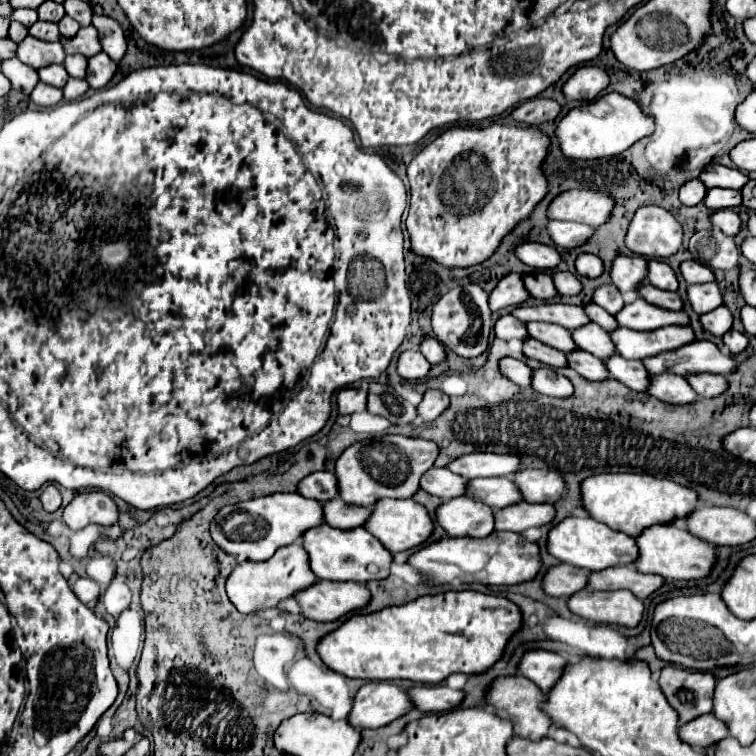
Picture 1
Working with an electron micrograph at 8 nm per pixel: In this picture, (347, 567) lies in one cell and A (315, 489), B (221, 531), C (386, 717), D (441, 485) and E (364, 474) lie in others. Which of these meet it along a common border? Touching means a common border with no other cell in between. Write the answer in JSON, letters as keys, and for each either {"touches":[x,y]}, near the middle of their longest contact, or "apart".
{"A":"apart","B":{"touches":[311,528]},"C":"apart","D":"apart","E":"apart"}

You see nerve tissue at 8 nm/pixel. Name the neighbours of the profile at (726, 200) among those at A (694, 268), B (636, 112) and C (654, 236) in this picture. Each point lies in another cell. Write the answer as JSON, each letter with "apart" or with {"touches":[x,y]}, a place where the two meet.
{"A":"apart","B":"apart","C":"apart"}

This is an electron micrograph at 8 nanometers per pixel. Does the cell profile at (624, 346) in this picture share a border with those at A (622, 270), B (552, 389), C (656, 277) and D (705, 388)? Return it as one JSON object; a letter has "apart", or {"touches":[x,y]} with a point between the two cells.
{"A":"apart","B":"apart","C":"apart","D":"apart"}

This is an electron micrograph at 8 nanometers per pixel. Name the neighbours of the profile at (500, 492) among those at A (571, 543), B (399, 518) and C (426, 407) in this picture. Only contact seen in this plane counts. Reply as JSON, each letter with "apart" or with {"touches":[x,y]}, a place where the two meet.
{"A":"apart","B":"apart","C":"apart"}

